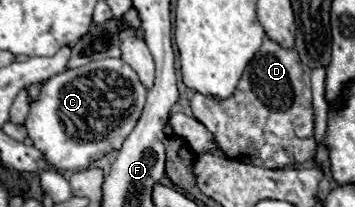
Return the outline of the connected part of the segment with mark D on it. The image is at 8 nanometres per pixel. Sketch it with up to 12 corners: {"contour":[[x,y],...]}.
{"contour":[[264,38],[232,98],[196,92],[226,158],[316,158],[310,68]]}

